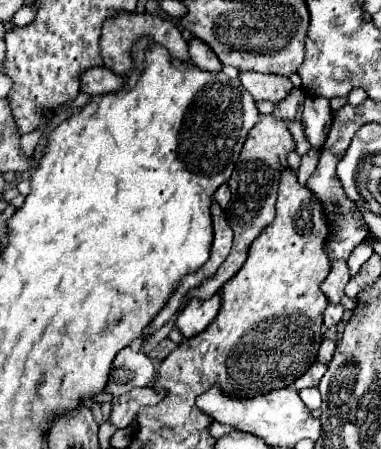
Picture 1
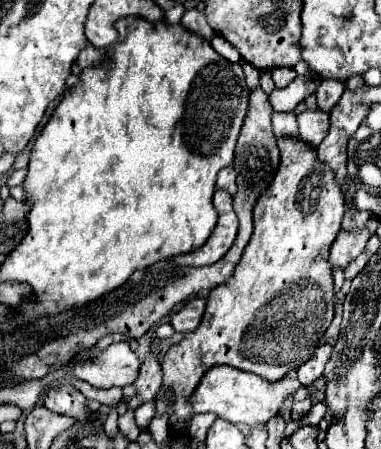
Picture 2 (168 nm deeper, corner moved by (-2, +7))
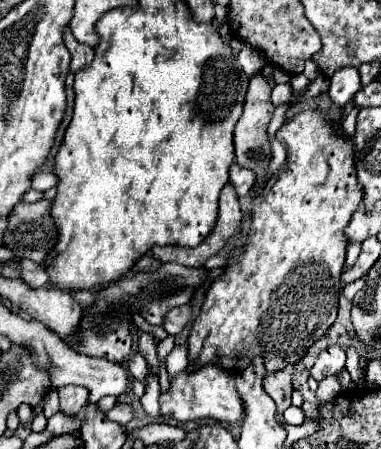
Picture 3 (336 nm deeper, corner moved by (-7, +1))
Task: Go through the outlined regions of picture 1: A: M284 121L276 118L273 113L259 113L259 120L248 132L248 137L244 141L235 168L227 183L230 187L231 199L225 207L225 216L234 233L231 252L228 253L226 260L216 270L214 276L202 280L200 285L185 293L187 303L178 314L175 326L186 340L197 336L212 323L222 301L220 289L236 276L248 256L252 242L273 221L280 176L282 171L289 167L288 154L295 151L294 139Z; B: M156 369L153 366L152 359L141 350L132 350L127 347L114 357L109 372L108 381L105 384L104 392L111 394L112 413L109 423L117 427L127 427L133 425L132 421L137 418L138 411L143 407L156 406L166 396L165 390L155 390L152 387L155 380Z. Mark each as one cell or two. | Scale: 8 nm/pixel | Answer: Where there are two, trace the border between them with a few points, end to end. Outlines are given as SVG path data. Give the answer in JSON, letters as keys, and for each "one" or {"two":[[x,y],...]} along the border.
{"A":{"two":[[219,293],[216,292],[207,299],[191,298],[187,301]]},"B":{"two":[[151,386],[133,388],[113,397]]}}

